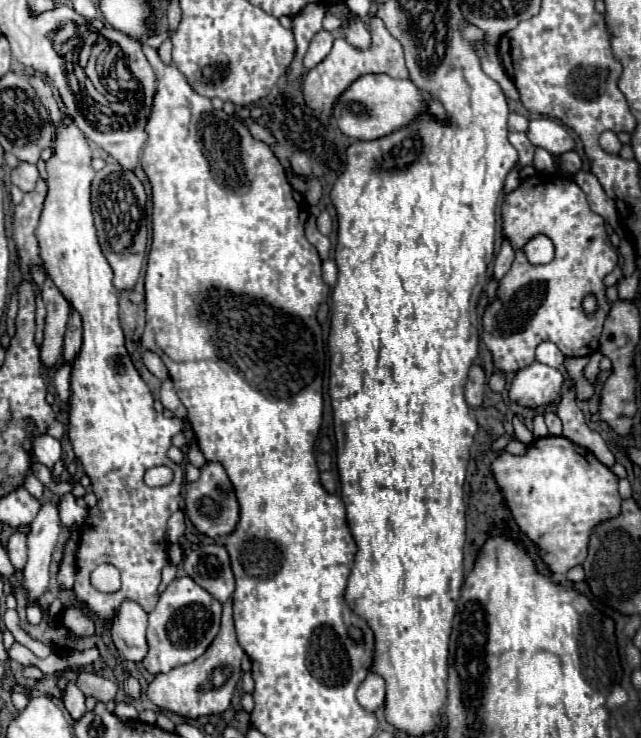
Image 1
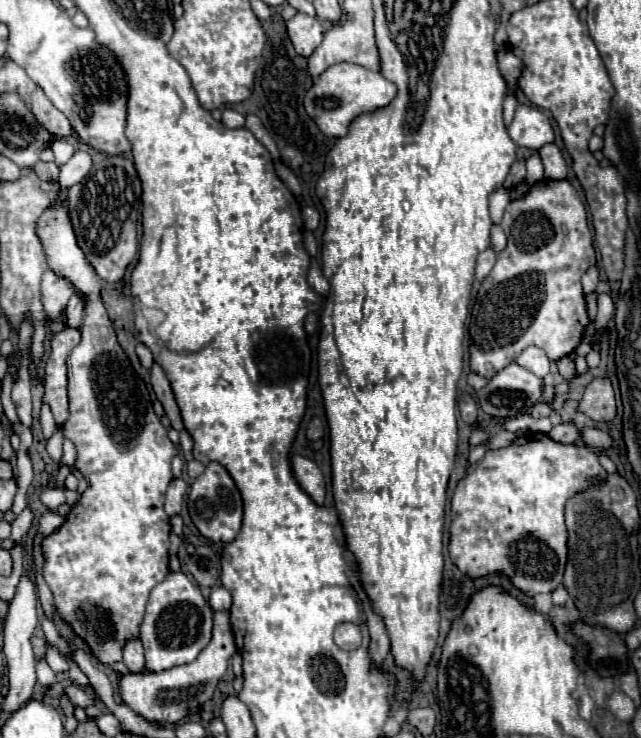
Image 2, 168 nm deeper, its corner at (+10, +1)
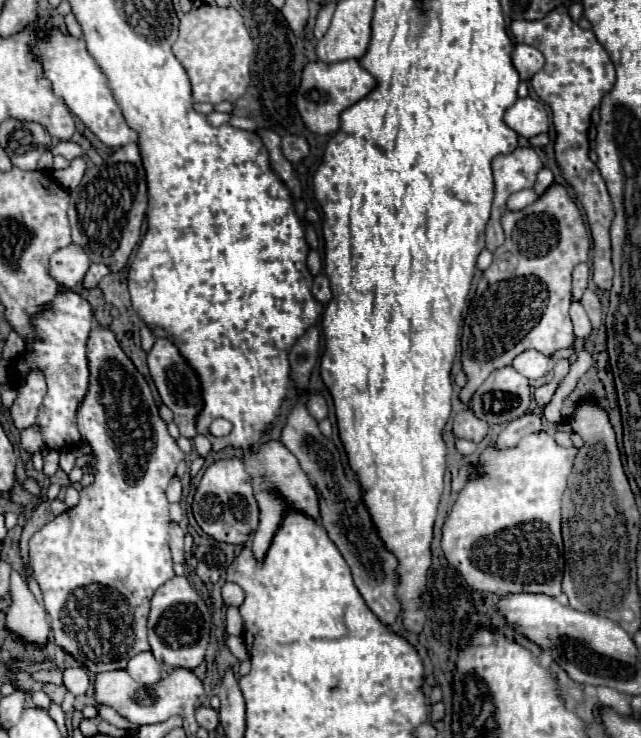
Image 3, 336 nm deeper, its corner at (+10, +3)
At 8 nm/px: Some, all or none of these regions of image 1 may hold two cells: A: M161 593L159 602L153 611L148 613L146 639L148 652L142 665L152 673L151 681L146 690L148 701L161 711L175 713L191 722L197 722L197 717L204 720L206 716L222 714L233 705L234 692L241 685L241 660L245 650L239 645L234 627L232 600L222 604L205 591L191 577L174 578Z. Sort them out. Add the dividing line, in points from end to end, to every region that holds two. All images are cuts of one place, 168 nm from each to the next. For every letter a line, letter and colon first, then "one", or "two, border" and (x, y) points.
A: two, border (222, 604), (219, 630), (206, 649), (193, 661), (154, 675)

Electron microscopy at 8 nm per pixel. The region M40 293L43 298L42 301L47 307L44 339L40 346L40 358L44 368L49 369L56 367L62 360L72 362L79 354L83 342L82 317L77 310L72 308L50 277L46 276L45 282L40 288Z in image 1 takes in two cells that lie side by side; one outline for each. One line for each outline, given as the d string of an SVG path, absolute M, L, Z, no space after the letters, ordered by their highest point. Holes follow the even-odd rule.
M46 276L40 288L40 293L45 303L46 321L43 344L40 346L41 363L45 369L56 367L62 361L62 352L66 325L72 313L72 306L65 296L55 286L55 282Z
M72 310L64 338L62 360L72 362L75 360L83 342L82 317L77 310Z

